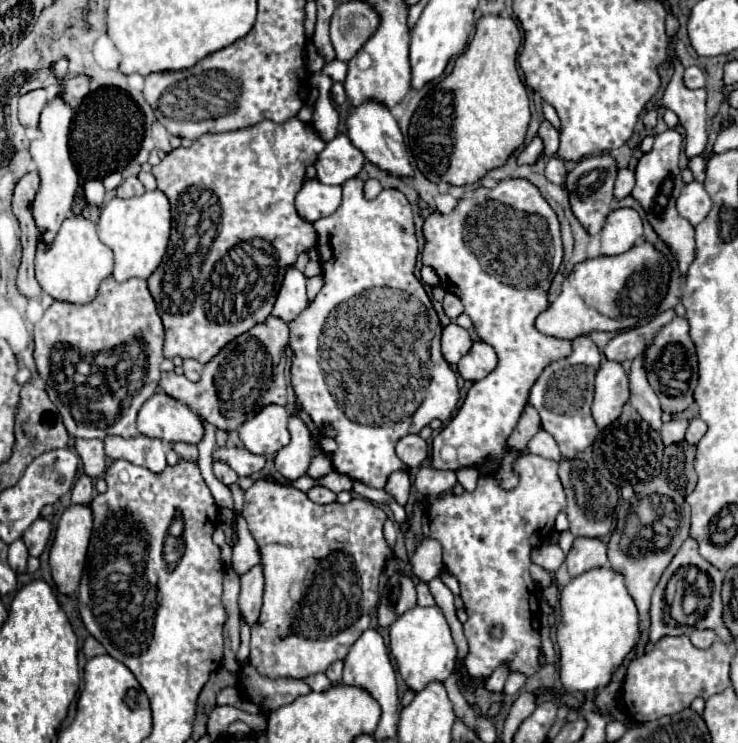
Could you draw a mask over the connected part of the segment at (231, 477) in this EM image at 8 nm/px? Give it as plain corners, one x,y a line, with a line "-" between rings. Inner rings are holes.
213,461
213,473
225,485
231,485
231,483
237,481
237,473
227,463
223,463
223,461

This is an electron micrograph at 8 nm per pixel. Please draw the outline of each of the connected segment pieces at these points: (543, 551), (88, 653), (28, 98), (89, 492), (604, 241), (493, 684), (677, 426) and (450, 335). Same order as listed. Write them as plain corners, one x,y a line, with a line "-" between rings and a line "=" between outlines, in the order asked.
543,543
542,547
532,550
531,560
546,571
554,573
564,562
565,554
558,544
=
87,637
87,639
85,639
85,645
83,645
83,653
85,653
85,657
89,659
89,657
105,655
107,651
105,651
105,647
103,647
95,637
=
37,89
37,91
25,93
23,97
19,97
19,123
23,127
35,127
45,103
47,103
45,89
=
83,473
83,475
77,479
77,483
75,483
71,495
73,495
71,503
87,505
87,503
91,501
91,497
93,497
93,483
91,483
91,477
87,477
87,475
=
617,209
613,211
605,227
599,233
601,255
621,255
629,251
643,237
643,223
637,211
=
501,663
501,667
497,667
497,669
493,671
493,675
485,681
485,687
487,687
489,691
503,691
503,685
505,685
505,679
509,677
509,673
511,673
509,665
507,665
507,663
=
671,419
669,423
665,423
659,433
661,433
661,439
665,445
671,445
671,443
679,443
685,439
685,431
687,431
687,425
689,425
689,419
=
451,323
443,329
441,353
449,365
457,365
459,359
471,349
471,345
473,345
473,341
471,341
467,329
463,329
455,323

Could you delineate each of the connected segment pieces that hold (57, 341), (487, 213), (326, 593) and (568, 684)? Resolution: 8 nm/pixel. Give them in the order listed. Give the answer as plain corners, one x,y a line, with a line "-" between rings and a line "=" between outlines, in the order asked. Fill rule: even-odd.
105,277
91,303
75,305
75,303
55,301
43,313
39,323
35,323
35,363
37,363
39,375
45,381
47,381
47,373
49,373
49,357
55,351
55,347
69,345
71,349
79,351
81,357
91,357
97,351
111,351
111,349
125,345
125,343
131,343
131,341
141,341
143,353
147,355
147,369
145,369
143,387
133,395
133,403
121,413
121,417
115,421
115,425
107,427
107,431
89,433
89,425
77,425
77,427
69,427
71,435
83,437
83,439
103,439
107,435
121,435
121,437
137,437
139,435
139,431
135,427
137,411
157,391
159,375
161,375
159,365
165,359
163,357
161,317
157,315
155,301
147,289
145,279
129,279
125,283
117,283
113,277
=
503,179
493,189
477,187
473,197
463,197
457,201
457,207
451,213
437,213
433,211
423,223
423,237
425,247
421,253
423,265
429,265
439,275
441,287
447,293
455,293
465,307
465,313
471,317
475,333
481,337
483,343
491,345
497,353
497,367
481,381
475,381
469,389
465,403
457,411
457,415
445,425
445,429
433,439
433,457
431,465
435,469
451,469
457,471
459,467
475,467
487,457
501,459
501,467
493,477
505,487
515,487
515,471
511,469
519,451
507,451
505,443
511,431
515,429
523,407
527,405
529,391
537,381
539,373
559,357
567,357
571,353
571,341
547,337
535,329
535,319
541,311
547,309
547,291
543,289
543,281
553,279
553,271
557,273
563,257
561,245
561,231
555,211
549,207
541,191
529,183
527,179
-
455,451
455,457
443,457
443,453
=
257,479
245,491
243,517
261,549
265,577
261,617
251,627
251,665
271,679
305,679
313,673
323,673
333,661
345,659
359,633
371,625
371,615
379,601
379,575
391,557
383,537
385,511
365,499
353,499
347,505
317,505
293,485
=
609,567
591,569
575,577
561,591
561,623
557,625
557,645
559,645
559,673
561,683
567,691
595,691
611,681
613,671
621,665
625,655
635,647
639,637
639,615
633,597
623,585
623,577

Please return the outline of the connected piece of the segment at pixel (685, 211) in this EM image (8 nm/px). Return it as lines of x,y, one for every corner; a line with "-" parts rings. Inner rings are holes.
691,181
683,187
681,197
677,199
677,211
681,217
685,217
693,227
699,225
707,213
711,211
711,197
703,189
701,183

